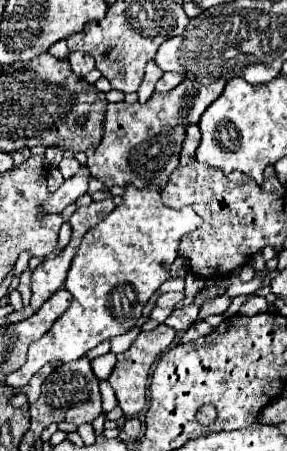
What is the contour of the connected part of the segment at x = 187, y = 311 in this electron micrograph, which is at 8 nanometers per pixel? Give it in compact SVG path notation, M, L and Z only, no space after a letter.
M188 304L188 306L182 306L182 308L174 308L174 312L164 322L166 322L166 326L174 328L176 332L186 332L196 322L198 312L200 312L198 304Z

